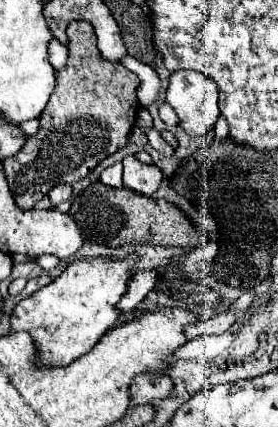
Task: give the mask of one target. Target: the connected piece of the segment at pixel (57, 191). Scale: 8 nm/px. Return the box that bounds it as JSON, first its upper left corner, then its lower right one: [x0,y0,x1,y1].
[49,185,71,207]

